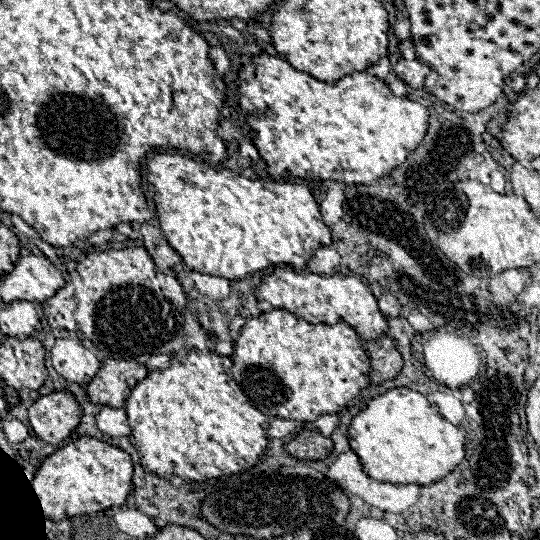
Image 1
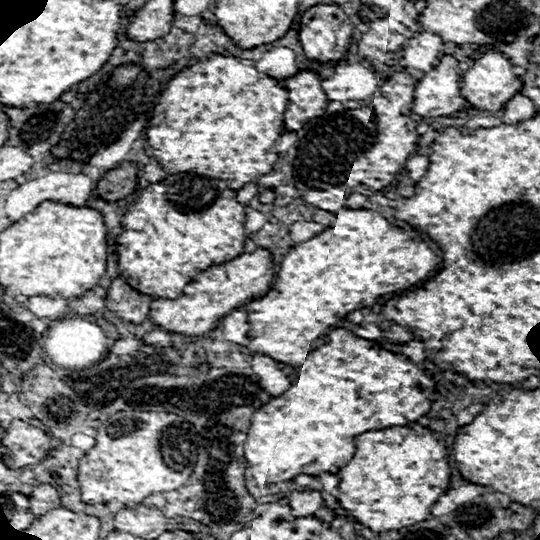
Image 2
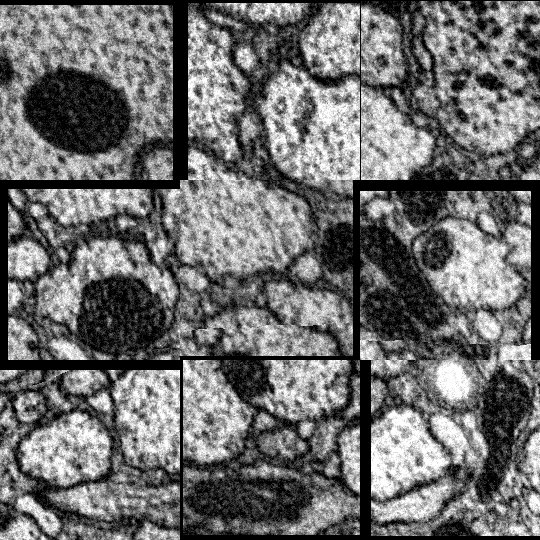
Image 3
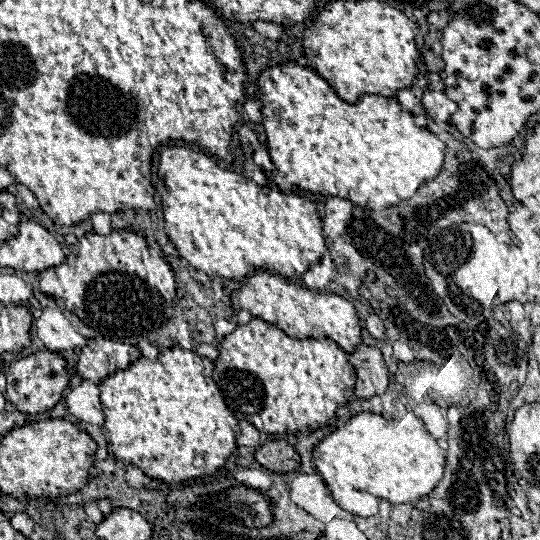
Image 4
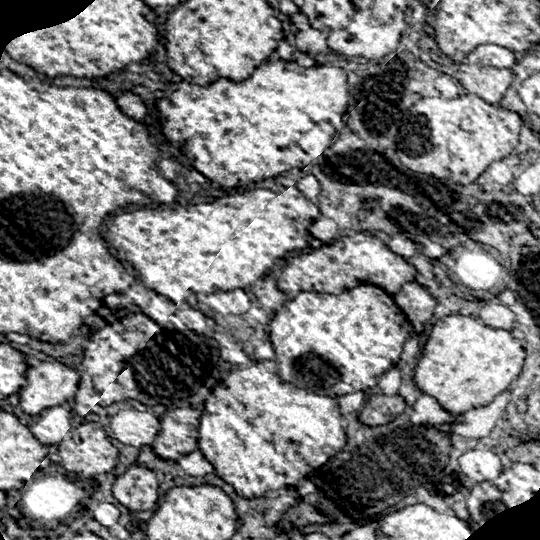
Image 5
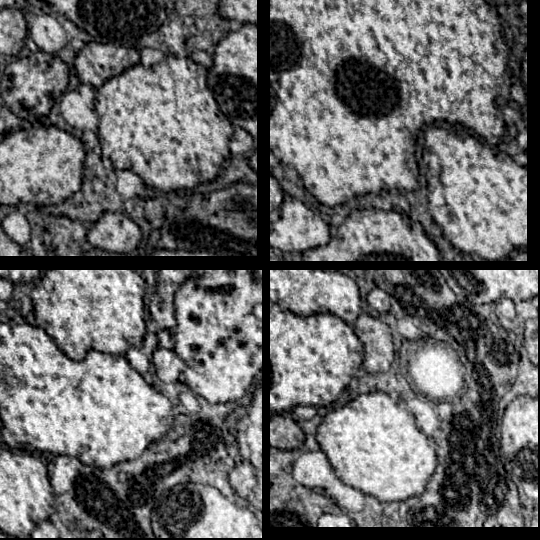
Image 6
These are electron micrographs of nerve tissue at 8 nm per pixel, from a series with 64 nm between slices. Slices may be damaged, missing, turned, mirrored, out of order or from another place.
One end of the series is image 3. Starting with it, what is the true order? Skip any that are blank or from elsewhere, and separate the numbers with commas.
3, 5, 1, 2, 4, 6

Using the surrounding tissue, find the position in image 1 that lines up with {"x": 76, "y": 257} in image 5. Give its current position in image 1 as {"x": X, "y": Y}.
{"x": 106, "y": 175}

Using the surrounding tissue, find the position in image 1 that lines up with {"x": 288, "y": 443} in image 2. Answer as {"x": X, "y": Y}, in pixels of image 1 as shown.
{"x": 385, "y": 126}

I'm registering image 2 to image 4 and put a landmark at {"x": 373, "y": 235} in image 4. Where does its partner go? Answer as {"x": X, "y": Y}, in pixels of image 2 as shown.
{"x": 235, "y": 395}

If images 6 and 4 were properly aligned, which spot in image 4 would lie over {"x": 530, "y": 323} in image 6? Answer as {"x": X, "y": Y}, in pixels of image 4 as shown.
{"x": 539, "y": 327}

